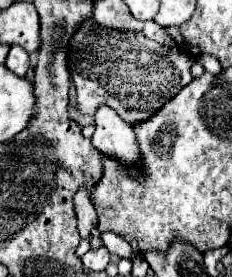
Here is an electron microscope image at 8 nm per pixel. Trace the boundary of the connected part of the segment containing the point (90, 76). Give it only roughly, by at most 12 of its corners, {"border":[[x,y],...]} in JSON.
{"border":[[84,21],[80,111],[150,117],[192,81],[190,53]]}

